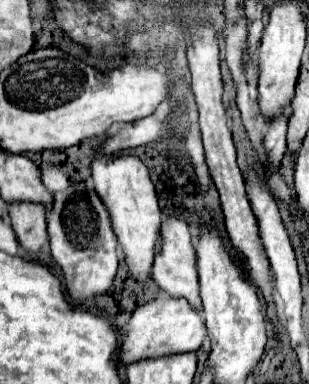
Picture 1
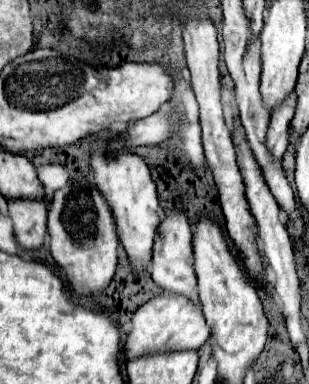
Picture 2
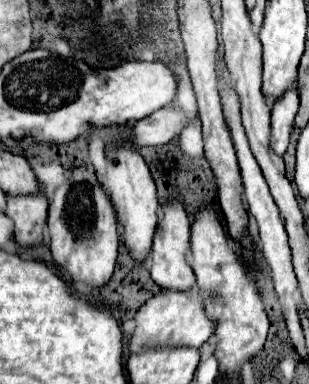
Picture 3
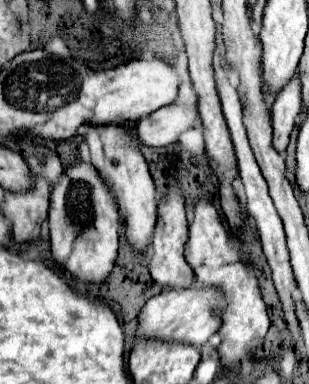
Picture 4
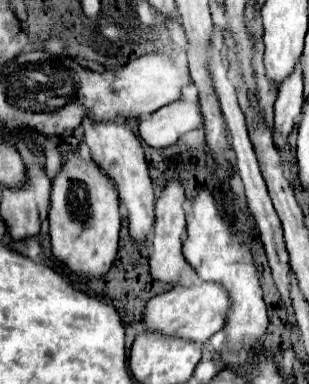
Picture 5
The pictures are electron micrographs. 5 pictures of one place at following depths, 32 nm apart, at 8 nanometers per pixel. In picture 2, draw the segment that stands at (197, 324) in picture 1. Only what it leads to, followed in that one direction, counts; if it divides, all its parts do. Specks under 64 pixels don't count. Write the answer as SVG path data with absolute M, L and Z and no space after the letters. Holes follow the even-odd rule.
M160 294L140 306L132 316L132 330L126 340L126 358L144 352L164 350L198 350L210 338L210 326L204 318L202 306L182 294Z

